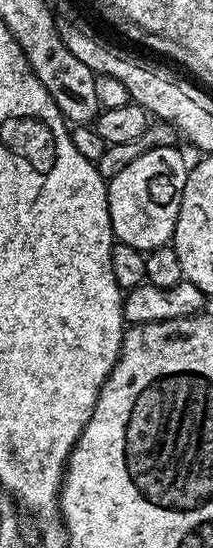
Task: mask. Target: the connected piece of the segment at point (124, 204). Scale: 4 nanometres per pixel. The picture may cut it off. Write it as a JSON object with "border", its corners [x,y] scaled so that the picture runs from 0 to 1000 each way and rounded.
{"border":[[[826,268],[685,270],[634,296],[577,303],[540,325],[507,330],[512,396],[535,432],[596,449],[634,449],[657,460],[690,462],[732,453],[779,451],[808,440],[812,422],[840,398],[840,376],[859,369],[859,339],[878,339],[892,301],[826,277]]]}

